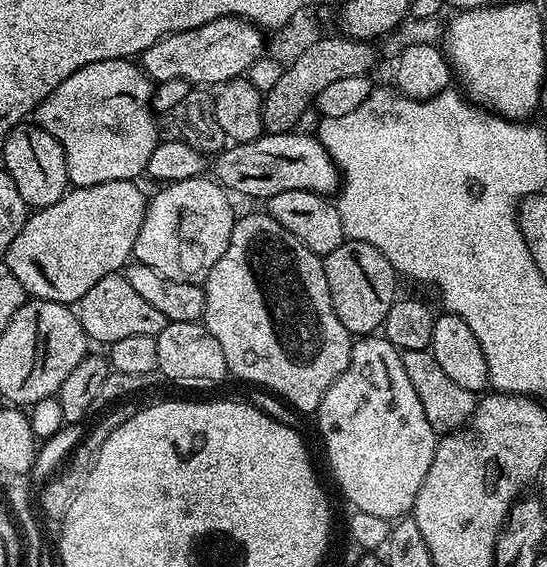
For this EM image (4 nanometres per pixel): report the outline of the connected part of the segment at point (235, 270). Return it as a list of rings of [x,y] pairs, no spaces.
[[[260,210],[249,216],[241,215],[235,221],[226,252],[214,263],[202,287],[206,294],[202,323],[218,338],[229,373],[277,392],[300,412],[315,413],[326,390],[350,366],[354,343],[352,333],[338,322],[338,314],[334,314],[323,259],[298,242],[286,226],[278,226],[267,211]]]

